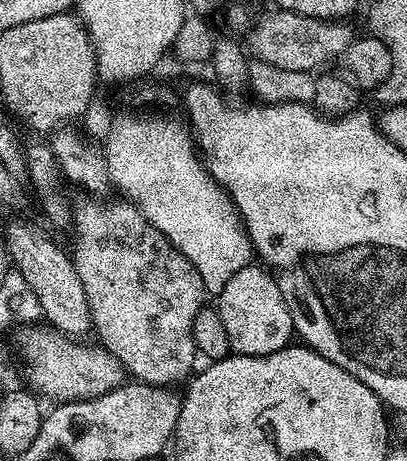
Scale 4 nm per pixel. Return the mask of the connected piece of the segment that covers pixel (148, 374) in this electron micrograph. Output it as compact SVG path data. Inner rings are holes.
M90 198L87 204L74 204L72 208L72 228L74 226L74 248L72 247L72 259L76 266L76 274L80 276L80 283L84 286L84 295L88 298L88 310L90 311L90 322L92 332L97 343L107 348L118 361L123 364L127 373L135 381L143 384L160 384L163 386L172 386L176 384L176 380L182 380L186 375L191 375L190 367L194 364L194 356L196 357L196 349L194 339L192 338L192 322L196 320L196 314L204 306L204 298L207 299L208 293L204 282L200 278L200 274L196 270L196 266L192 266L192 262L188 262L188 258L184 254L180 254L180 250L176 250L176 246L172 246L172 242L160 230L156 230L156 226L152 226L152 222L148 222L142 217L142 211L135 208L133 204L125 199L117 198L111 204L101 204L101 199Z

